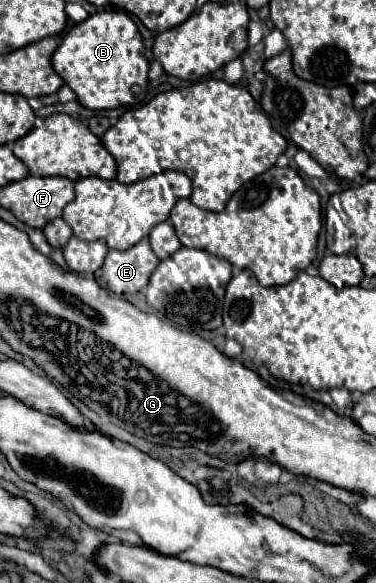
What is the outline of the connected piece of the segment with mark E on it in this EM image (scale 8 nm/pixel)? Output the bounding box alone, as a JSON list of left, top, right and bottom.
[101,239,160,295]

